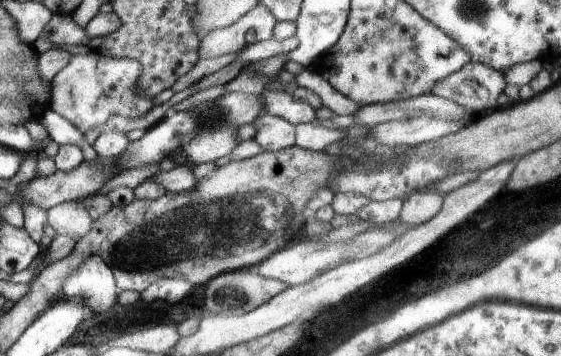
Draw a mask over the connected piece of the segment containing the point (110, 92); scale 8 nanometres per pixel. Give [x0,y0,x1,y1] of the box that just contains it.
[49,49,153,135]

